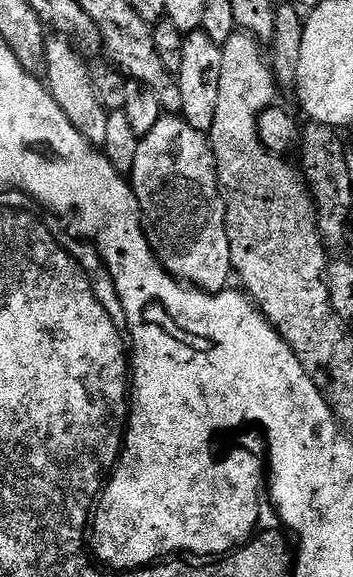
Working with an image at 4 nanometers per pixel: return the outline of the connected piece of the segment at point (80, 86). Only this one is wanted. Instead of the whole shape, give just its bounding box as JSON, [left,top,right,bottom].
[44,36,110,148]

